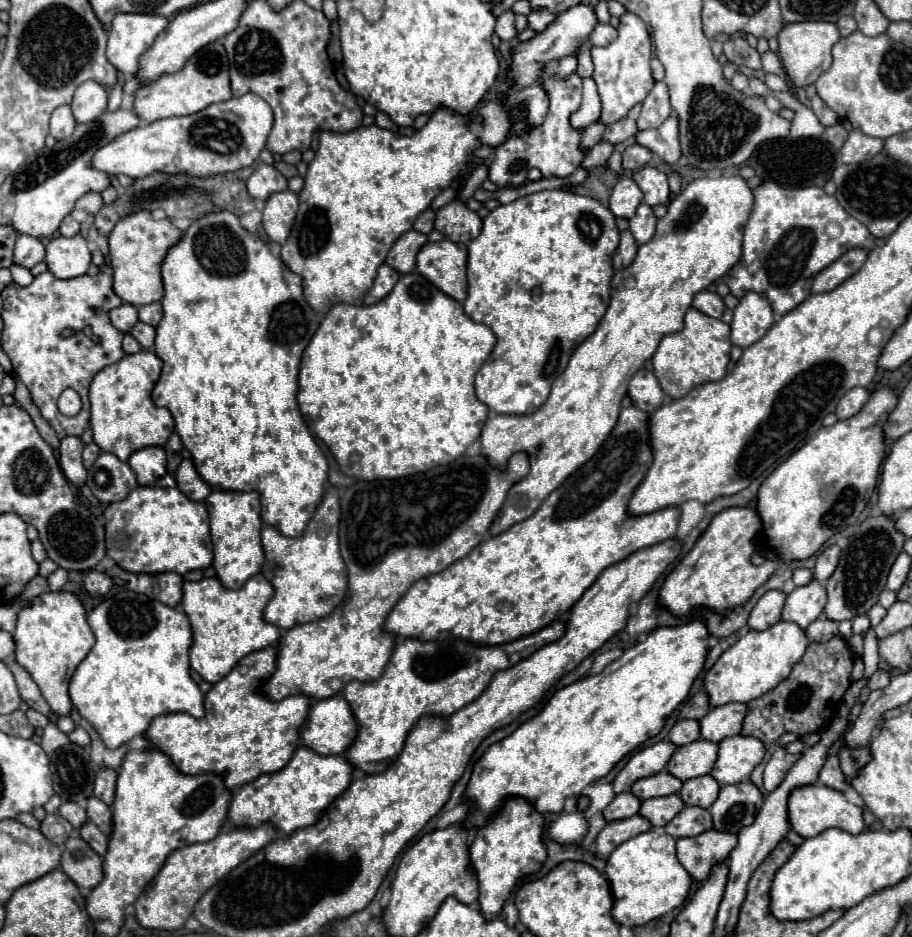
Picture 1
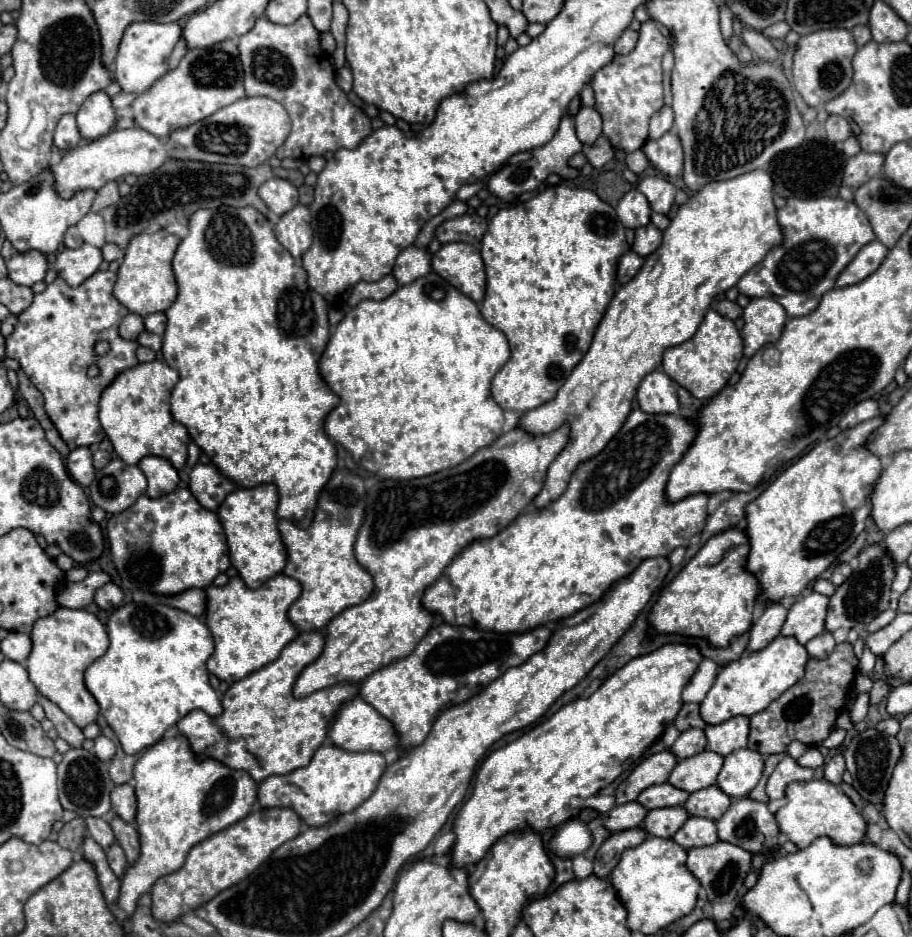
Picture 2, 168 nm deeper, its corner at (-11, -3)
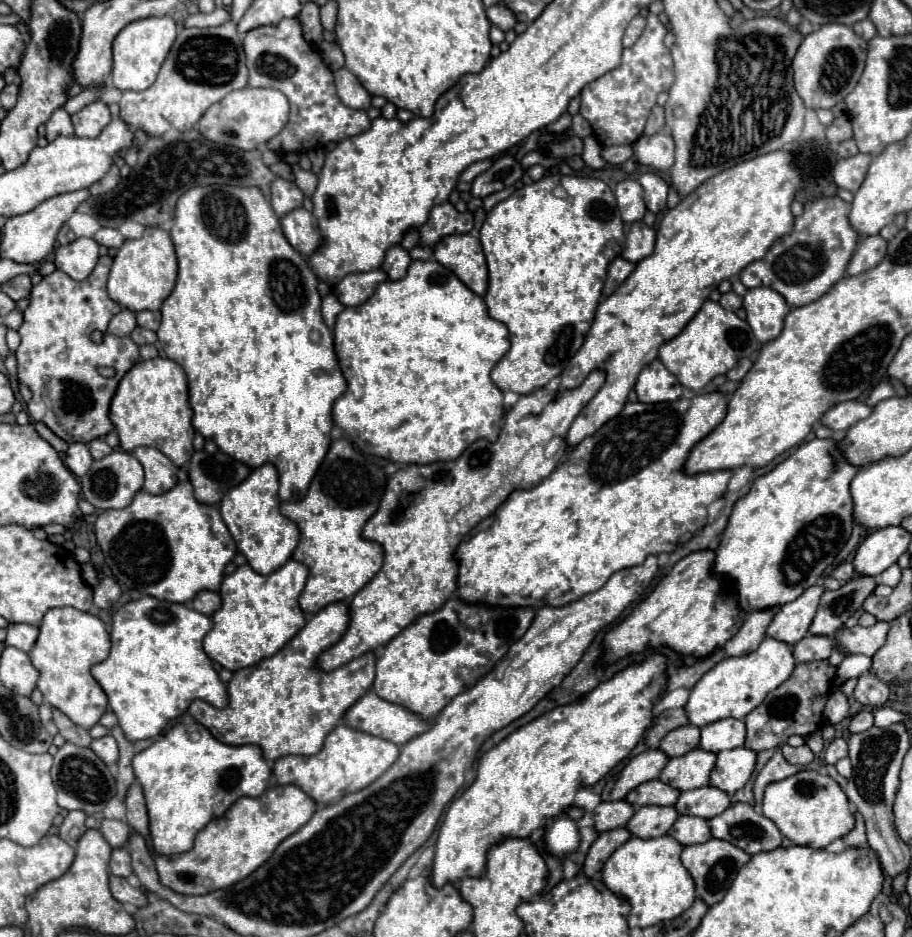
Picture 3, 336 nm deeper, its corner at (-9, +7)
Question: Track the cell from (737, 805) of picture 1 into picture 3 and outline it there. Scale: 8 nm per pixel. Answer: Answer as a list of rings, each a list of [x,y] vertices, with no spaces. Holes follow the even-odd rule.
[[[732,803],[724,813],[708,821],[712,837],[726,839],[750,855],[780,847],[782,833],[750,803]]]

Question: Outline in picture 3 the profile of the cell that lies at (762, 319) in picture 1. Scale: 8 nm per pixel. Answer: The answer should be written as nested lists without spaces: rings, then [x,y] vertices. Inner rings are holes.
[[[772,287],[748,289],[744,295],[744,309],[748,313],[746,321],[760,343],[772,341],[780,335],[784,317],[790,311],[788,303]]]

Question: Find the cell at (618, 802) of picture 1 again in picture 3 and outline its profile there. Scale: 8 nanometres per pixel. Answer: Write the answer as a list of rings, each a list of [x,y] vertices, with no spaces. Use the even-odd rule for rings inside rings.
[[[626,799],[620,801],[602,801],[596,809],[594,809],[594,821],[596,821],[596,831],[610,831],[614,827],[624,827],[632,815],[634,815],[636,807],[632,803],[628,803]]]

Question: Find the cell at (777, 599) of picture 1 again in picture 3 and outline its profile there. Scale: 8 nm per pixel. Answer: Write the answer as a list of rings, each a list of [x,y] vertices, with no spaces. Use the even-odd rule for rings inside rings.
[[[772,609],[748,613],[740,631],[724,645],[726,655],[736,657],[736,655],[748,655],[748,653],[756,651],[758,645],[762,643],[762,639],[766,637],[766,627],[770,625],[772,619],[774,619]]]

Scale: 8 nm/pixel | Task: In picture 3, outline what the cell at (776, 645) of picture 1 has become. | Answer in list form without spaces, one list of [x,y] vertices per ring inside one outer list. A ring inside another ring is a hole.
[[[766,637],[760,647],[742,657],[724,657],[716,667],[712,667],[692,689],[692,695],[686,703],[686,713],[692,725],[704,727],[718,719],[734,717],[744,719],[750,711],[754,711],[764,697],[782,685],[794,671],[796,659],[792,647],[778,639]]]

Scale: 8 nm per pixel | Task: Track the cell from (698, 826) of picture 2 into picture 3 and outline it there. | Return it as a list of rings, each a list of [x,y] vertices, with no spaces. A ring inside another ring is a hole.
[[[680,815],[676,823],[670,827],[668,835],[672,835],[680,845],[706,843],[712,837],[708,821],[694,815]]]

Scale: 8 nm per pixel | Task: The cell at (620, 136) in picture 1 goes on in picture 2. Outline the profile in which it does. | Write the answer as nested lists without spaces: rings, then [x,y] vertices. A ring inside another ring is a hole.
[[[600,135],[596,143],[584,145],[584,147],[582,147],[582,153],[586,155],[586,159],[588,159],[588,163],[590,163],[592,167],[602,167],[604,163],[608,163],[608,161],[614,157],[614,147],[608,143],[606,137]]]

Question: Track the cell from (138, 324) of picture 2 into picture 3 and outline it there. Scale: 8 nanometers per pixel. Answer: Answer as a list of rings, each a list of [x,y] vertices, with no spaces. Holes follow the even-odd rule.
[[[122,309],[118,315],[112,317],[108,325],[108,333],[122,337],[122,335],[130,335],[134,327],[136,327],[136,313],[130,309]]]

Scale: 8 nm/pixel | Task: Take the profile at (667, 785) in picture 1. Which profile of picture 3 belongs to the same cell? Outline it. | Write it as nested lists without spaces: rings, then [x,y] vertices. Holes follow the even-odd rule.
[[[652,779],[650,783],[642,783],[642,787],[636,787],[626,795],[626,801],[632,805],[644,807],[644,805],[674,805],[680,791],[662,783],[660,779]]]

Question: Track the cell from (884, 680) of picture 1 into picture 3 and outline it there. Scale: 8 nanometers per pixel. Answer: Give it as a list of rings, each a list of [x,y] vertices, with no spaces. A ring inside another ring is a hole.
[[[864,673],[858,677],[858,685],[854,689],[854,699],[860,701],[862,705],[872,705],[872,707],[882,707],[888,701],[890,689],[884,681],[880,681],[872,673]]]

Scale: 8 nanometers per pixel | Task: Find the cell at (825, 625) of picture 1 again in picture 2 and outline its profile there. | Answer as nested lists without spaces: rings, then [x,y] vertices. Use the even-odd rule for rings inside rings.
[[[828,631],[820,633],[818,637],[814,637],[806,643],[806,651],[812,659],[826,659],[834,651],[834,647],[836,647],[836,641],[834,641],[832,633],[828,633]]]

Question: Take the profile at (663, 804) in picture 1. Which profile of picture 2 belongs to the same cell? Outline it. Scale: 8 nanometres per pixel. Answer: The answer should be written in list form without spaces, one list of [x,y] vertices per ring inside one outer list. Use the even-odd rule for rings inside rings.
[[[664,807],[664,809],[652,809],[646,813],[642,829],[648,835],[670,839],[688,819],[688,813],[684,807]]]

